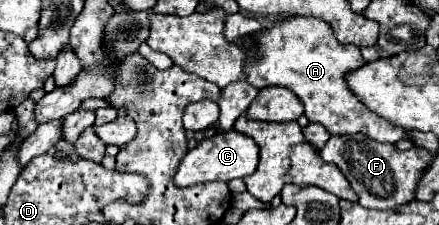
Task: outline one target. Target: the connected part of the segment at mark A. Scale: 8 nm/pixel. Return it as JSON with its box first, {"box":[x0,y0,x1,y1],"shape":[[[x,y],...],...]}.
{"box":[243,17,407,143],"shape":[[[289,17],[283,21],[277,21],[271,29],[263,29],[261,33],[257,33],[257,37],[249,39],[249,45],[243,49],[245,53],[245,75],[247,75],[247,83],[251,83],[257,89],[263,87],[285,87],[289,91],[293,91],[301,103],[305,105],[305,115],[311,123],[319,123],[323,125],[331,135],[353,135],[353,133],[365,133],[377,141],[391,141],[397,143],[399,139],[403,139],[407,133],[403,129],[393,127],[391,123],[383,121],[379,115],[375,115],[373,111],[369,111],[347,87],[343,75],[351,69],[357,69],[365,63],[365,59],[361,57],[359,49],[355,45],[341,45],[335,37],[331,27],[315,17]]]}

